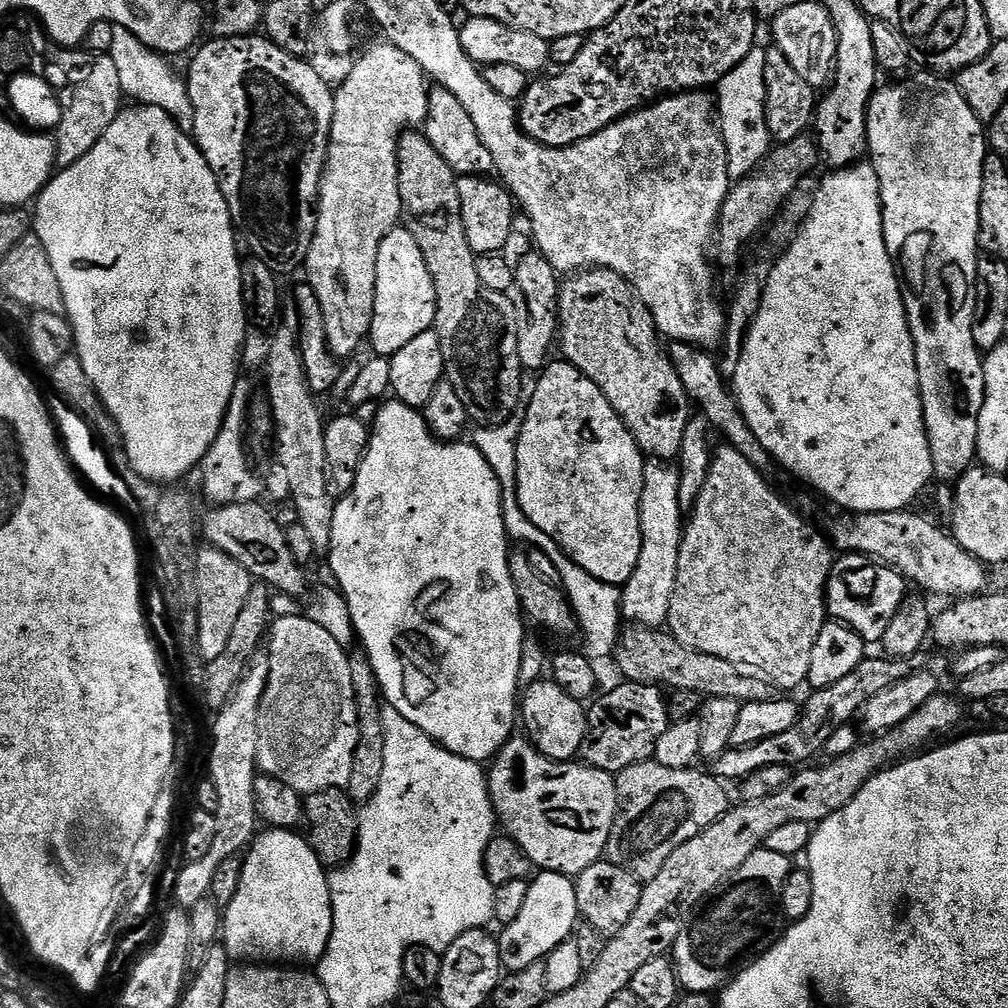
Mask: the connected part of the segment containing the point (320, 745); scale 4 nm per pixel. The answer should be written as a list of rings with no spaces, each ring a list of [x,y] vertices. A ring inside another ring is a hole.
[[[305,614],[295,616],[275,617],[271,621],[270,631],[266,637],[266,655],[269,662],[269,680],[266,682],[265,693],[262,694],[261,708],[258,714],[258,750],[256,767],[263,775],[273,776],[286,786],[290,786],[296,792],[307,794],[310,792],[321,792],[331,788],[347,789],[350,782],[350,772],[353,769],[354,750],[358,744],[358,706],[355,702],[353,679],[350,674],[349,653],[338,642],[329,631],[324,630],[316,622],[312,622]]]

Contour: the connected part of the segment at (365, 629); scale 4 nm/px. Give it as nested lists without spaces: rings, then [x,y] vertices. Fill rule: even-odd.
[[[395,398],[389,399],[388,401],[390,401],[389,404],[384,402],[379,405],[381,408],[376,412],[376,421],[371,421],[368,449],[362,458],[362,466],[354,478],[354,486],[346,495],[336,500],[334,526],[330,530],[330,546],[326,553],[328,568],[332,571],[333,578],[337,580],[335,583],[338,585],[339,592],[344,596],[345,602],[349,604],[350,618],[353,620],[355,635],[358,637],[360,644],[361,642],[364,643],[364,645],[362,645],[362,651],[368,656],[369,662],[372,663],[373,672],[377,676],[377,682],[380,685],[380,691],[383,699],[386,701],[387,707],[398,710],[398,714],[402,714],[402,718],[406,718],[406,722],[414,722],[414,726],[418,726],[418,730],[422,730],[432,740],[438,741],[446,750],[458,754],[462,758],[470,758],[477,762],[488,762],[502,751],[509,740],[513,739],[515,732],[512,731],[518,728],[518,697],[522,692],[522,687],[519,682],[519,667],[522,666],[523,646],[526,639],[526,633],[524,633],[524,624],[526,625],[526,620],[520,611],[518,590],[514,586],[514,578],[510,574],[510,562],[508,561],[510,537],[507,530],[504,528],[503,492],[500,489],[498,478],[495,477],[494,470],[490,468],[490,462],[482,456],[479,449],[477,449],[473,443],[445,442],[438,440],[433,436],[432,431],[428,429],[423,415],[421,415],[417,409],[407,408],[401,400]]]

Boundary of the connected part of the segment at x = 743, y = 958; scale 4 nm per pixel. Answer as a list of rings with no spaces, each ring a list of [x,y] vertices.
[[[762,846],[750,854],[750,858],[746,858],[746,862],[742,862],[742,866],[738,866],[738,870],[734,870],[734,874],[730,874],[708,897],[684,932],[678,934],[678,942],[670,953],[670,959],[676,966],[676,977],[685,993],[719,993],[741,966],[772,949],[772,945],[783,936],[786,927],[782,910],[782,886],[786,886],[786,878],[793,870],[793,857],[774,854],[774,850]]]

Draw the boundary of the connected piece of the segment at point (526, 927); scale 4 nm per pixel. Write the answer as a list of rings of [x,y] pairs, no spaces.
[[[541,871],[529,883],[521,913],[514,922],[505,925],[497,937],[501,967],[508,972],[517,972],[544,960],[576,932],[580,919],[573,877],[563,876],[560,872]]]

